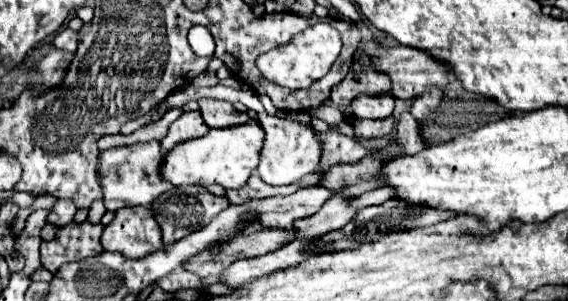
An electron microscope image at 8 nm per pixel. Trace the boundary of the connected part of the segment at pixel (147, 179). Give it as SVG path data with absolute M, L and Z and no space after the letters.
M159 141L135 143L129 147L101 151L97 163L97 179L105 189L105 209L117 211L127 205L151 205L153 199L157 199L161 193L173 187L169 181L163 181L161 167L163 167L163 155Z

